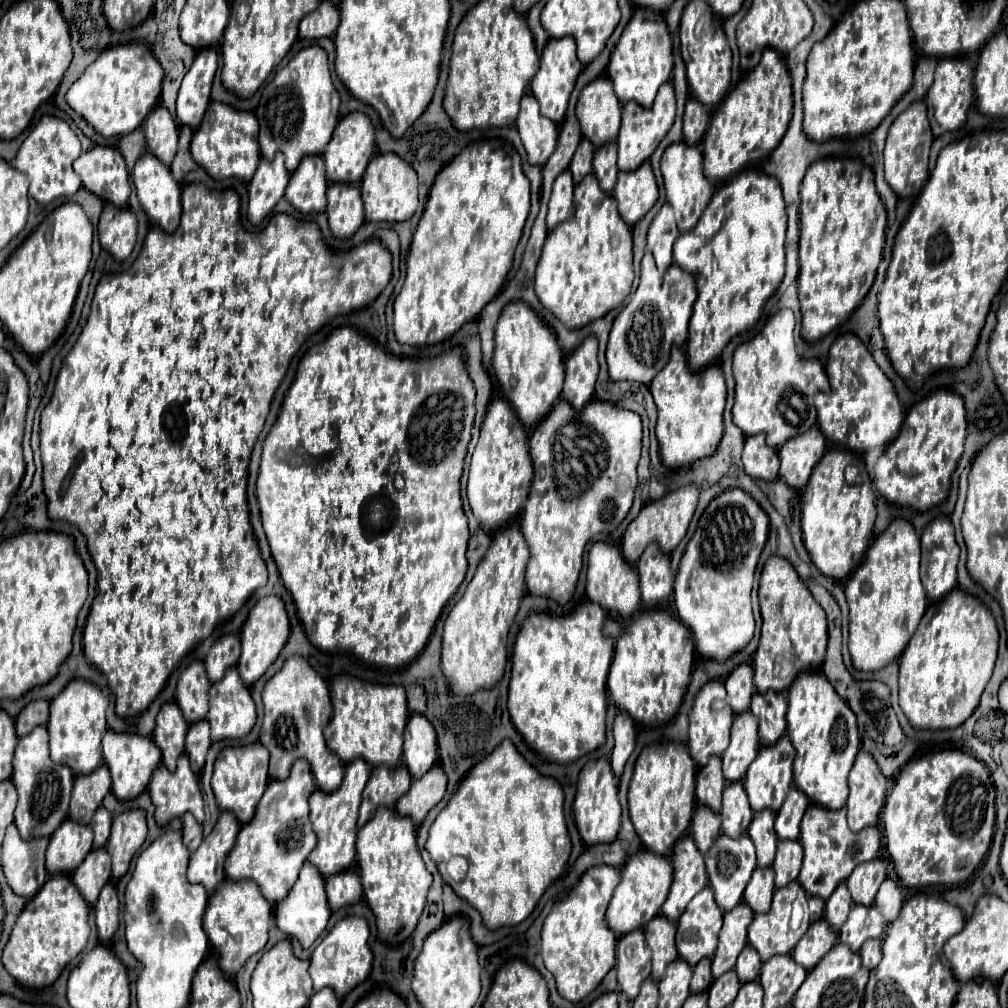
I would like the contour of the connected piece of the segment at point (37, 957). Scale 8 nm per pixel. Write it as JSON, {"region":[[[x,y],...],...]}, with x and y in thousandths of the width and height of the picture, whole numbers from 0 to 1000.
{"region":[[[64,867],[51,869],[43,883],[27,895],[23,907],[19,907],[13,925],[3,940],[3,958],[19,978],[25,980],[47,980],[51,978],[61,962],[80,946],[88,931],[88,899]]]}

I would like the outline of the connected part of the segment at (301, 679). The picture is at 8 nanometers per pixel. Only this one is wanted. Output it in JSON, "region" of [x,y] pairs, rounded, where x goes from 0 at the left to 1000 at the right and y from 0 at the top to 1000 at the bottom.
{"region":[[[299,651],[285,653],[283,661],[263,679],[261,685],[263,712],[257,736],[267,744],[267,772],[281,774],[289,766],[293,754],[303,752],[309,758],[314,782],[328,788],[340,776],[340,758],[324,744],[320,724],[328,714],[328,690],[324,677]]]}

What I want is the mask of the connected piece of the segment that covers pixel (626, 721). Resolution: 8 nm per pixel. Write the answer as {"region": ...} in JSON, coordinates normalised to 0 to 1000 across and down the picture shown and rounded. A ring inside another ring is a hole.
{"region":[[[614,706],[608,718],[608,730],[610,730],[610,742],[606,748],[606,762],[608,762],[608,768],[614,772],[620,762],[620,756],[624,754],[630,742],[630,716],[624,708]]]}

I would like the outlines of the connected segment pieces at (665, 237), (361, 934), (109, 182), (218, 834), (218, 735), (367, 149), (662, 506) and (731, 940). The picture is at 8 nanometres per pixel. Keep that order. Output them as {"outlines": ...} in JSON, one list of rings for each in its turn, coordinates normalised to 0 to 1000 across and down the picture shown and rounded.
{"outlines":[[[[660,202],[654,212],[648,216],[644,230],[642,230],[642,246],[650,254],[654,270],[662,270],[662,266],[668,262],[668,240],[674,236],[674,226],[668,216],[668,208],[664,202]]],[[[344,909],[336,913],[328,921],[328,925],[318,933],[318,937],[311,942],[307,962],[309,962],[313,982],[328,978],[332,982],[332,988],[338,992],[344,984],[348,984],[354,976],[358,976],[366,968],[368,954],[370,954],[370,944],[364,937],[364,931],[366,931],[366,919],[360,911]]],[[[94,145],[76,157],[72,167],[86,188],[98,192],[98,196],[112,204],[126,204],[130,183],[124,157],[118,149]]],[[[221,806],[215,813],[211,825],[201,833],[201,837],[189,849],[189,857],[186,863],[186,871],[189,877],[201,877],[205,885],[213,883],[217,875],[223,873],[223,851],[233,837],[237,827],[237,815],[229,806]]],[[[233,663],[225,665],[223,671],[209,681],[207,708],[209,734],[235,734],[249,726],[253,718],[253,698],[249,687],[237,673]]],[[[350,111],[342,115],[332,131],[328,141],[322,147],[322,165],[324,165],[324,179],[326,181],[338,181],[338,183],[354,183],[360,177],[360,171],[364,167],[364,161],[372,153],[372,131],[368,119],[360,111]]],[[[678,482],[670,488],[664,488],[662,492],[658,492],[656,496],[650,496],[650,498],[642,498],[638,502],[638,506],[634,508],[634,512],[622,522],[620,530],[618,530],[618,540],[616,540],[616,548],[618,548],[618,554],[624,558],[624,560],[630,560],[638,546],[650,538],[656,542],[656,546],[660,550],[666,550],[672,540],[676,538],[676,534],[680,532],[682,524],[684,524],[684,518],[688,514],[688,508],[689,508],[689,502],[691,502],[691,492],[693,492],[693,486],[691,482]]],[[[741,897],[729,899],[717,911],[717,921],[713,927],[713,938],[707,948],[707,970],[713,970],[721,962],[727,962],[733,944],[741,937],[741,921],[747,913],[747,905]]]]}

